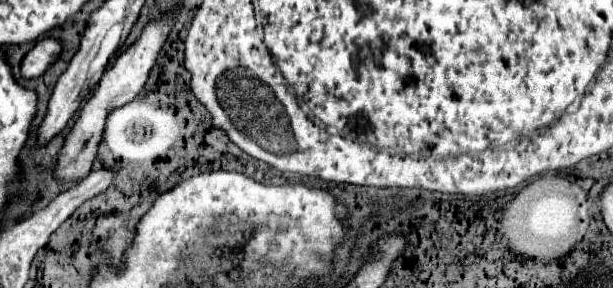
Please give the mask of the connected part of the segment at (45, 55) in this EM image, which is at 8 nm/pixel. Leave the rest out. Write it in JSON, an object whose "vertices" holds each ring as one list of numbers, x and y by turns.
{"vertices":[[42,38,20,62,20,76,30,80,38,78,46,72,46,68,56,60,60,54,60,42,54,38]]}

